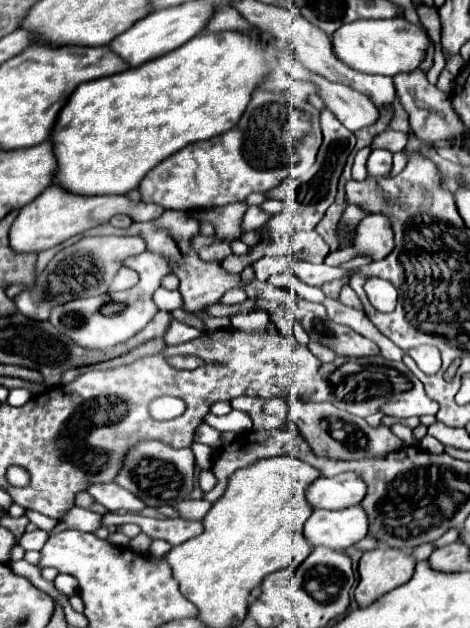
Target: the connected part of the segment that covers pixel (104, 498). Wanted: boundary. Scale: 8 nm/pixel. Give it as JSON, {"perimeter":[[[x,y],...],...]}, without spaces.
{"perimeter":[[[109,482],[109,484],[93,484],[93,486],[87,488],[87,492],[99,504],[103,504],[109,512],[115,512],[115,510],[141,512],[145,508],[145,502],[143,500],[139,500],[137,496],[133,496],[129,490],[121,488],[115,482]]]}

